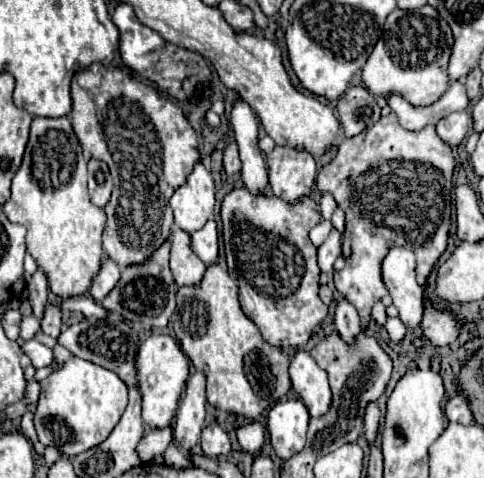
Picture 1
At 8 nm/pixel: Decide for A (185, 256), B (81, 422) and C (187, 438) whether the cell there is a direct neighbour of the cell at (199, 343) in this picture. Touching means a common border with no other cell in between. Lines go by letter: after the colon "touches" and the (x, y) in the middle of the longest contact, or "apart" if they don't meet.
A: touches (198, 283)
B: apart
C: touches (205, 383)

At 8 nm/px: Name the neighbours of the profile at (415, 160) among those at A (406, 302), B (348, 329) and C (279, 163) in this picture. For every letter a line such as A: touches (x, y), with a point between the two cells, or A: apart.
A: touches (415, 266)
B: touches (356, 310)
C: touches (316, 179)

